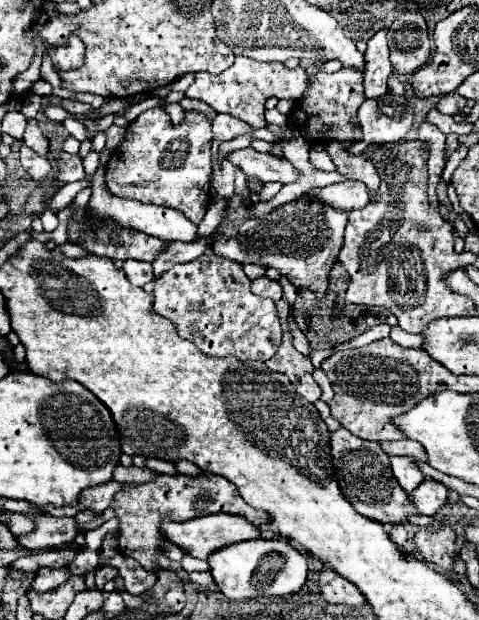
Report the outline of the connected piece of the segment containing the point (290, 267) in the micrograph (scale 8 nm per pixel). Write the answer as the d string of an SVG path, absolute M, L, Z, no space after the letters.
M231 195L227 199L225 215L227 217L213 233L211 249L215 255L227 257L239 265L255 263L275 267L295 289L307 287L317 293L317 299L325 297L329 271L333 269L343 245L347 213L339 213L339 209L323 205L323 201L303 201L301 195L263 217L255 217L251 215L251 207L245 205L243 195Z

